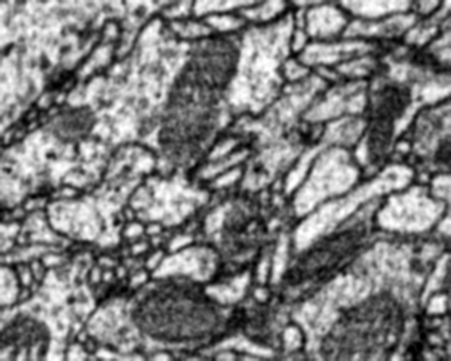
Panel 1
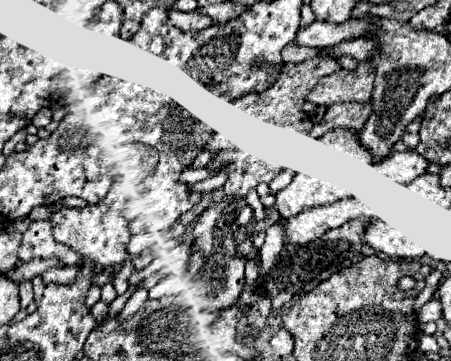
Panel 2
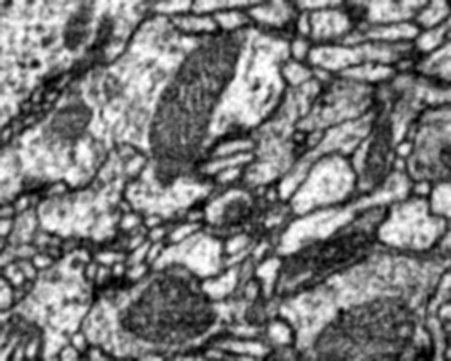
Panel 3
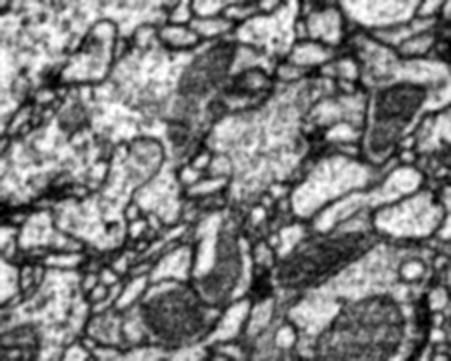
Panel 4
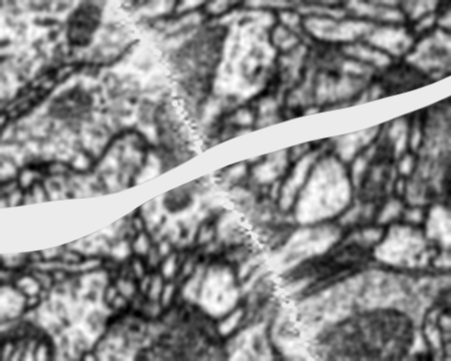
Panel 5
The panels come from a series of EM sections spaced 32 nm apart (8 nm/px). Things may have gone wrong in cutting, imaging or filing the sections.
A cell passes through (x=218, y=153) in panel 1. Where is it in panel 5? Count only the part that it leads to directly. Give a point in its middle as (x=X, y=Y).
(x=245, y=118)

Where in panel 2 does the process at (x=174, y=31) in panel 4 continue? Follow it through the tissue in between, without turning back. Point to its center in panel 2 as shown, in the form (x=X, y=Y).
(x=186, y=22)

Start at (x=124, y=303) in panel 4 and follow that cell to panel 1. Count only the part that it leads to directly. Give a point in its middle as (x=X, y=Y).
(x=135, y=283)

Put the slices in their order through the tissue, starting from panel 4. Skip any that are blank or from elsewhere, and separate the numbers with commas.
4, 2, 1, 3, 5

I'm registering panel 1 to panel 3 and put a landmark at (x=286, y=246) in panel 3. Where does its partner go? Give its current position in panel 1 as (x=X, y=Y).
(x=292, y=250)

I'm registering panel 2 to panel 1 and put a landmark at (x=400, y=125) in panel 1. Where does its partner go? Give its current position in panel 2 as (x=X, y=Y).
(x=409, y=114)

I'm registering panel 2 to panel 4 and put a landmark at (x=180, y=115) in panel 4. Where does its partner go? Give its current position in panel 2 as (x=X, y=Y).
(x=178, y=121)

